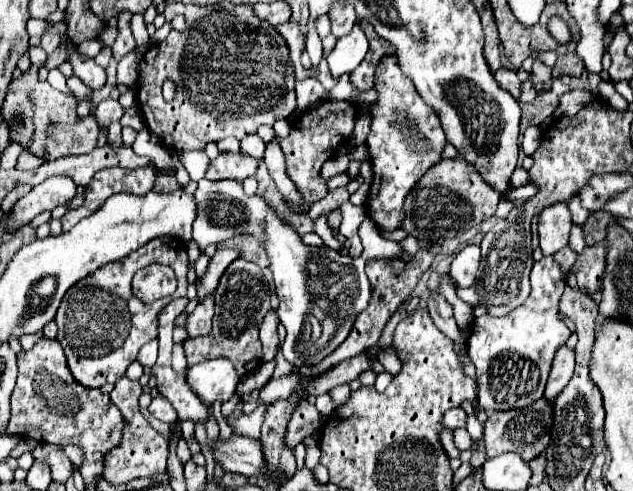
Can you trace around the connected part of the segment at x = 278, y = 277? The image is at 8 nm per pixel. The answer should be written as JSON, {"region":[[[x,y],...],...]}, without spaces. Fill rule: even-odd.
{"region":[[[202,177],[198,181],[194,199],[196,199],[198,215],[194,221],[192,239],[200,245],[200,249],[208,247],[210,243],[218,245],[236,235],[250,235],[262,243],[270,259],[270,271],[274,277],[276,295],[280,299],[278,317],[288,331],[286,341],[282,343],[282,353],[290,363],[294,363],[296,367],[310,365],[312,361],[322,361],[330,353],[326,345],[322,349],[316,349],[314,339],[320,337],[312,335],[312,319],[314,319],[312,309],[316,307],[318,301],[330,301],[336,307],[340,305],[340,309],[336,311],[344,311],[342,319],[338,313],[334,313],[338,325],[334,329],[334,335],[328,339],[348,337],[348,333],[352,331],[352,323],[356,321],[356,315],[360,315],[360,311],[368,307],[368,299],[370,299],[370,283],[364,273],[364,263],[368,261],[368,255],[350,257],[350,255],[340,255],[330,247],[306,245],[300,233],[292,225],[282,221],[276,209],[272,209],[262,195],[246,195],[242,183],[232,183],[232,179],[210,181]]]}

